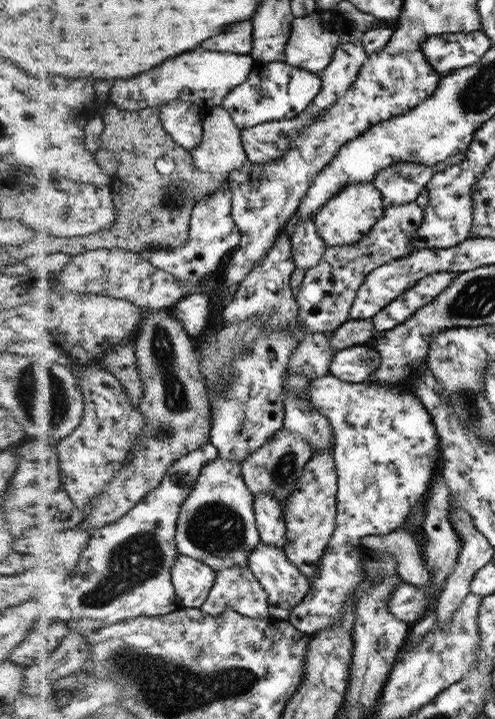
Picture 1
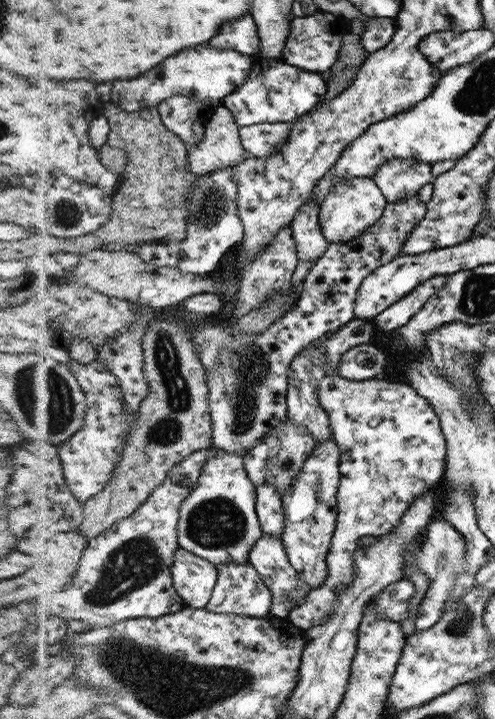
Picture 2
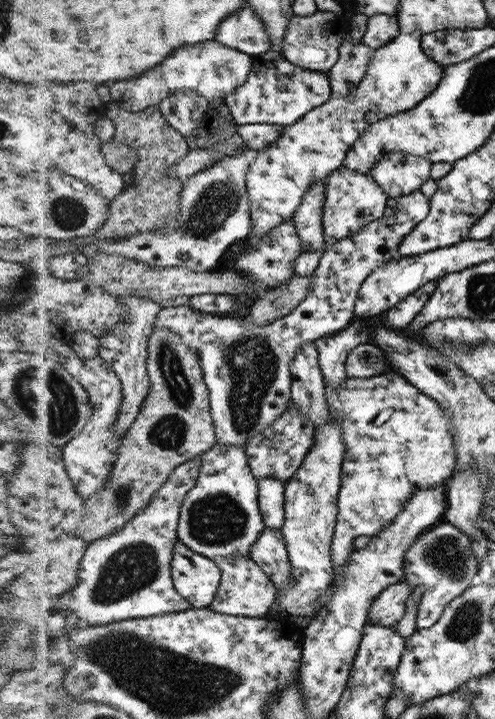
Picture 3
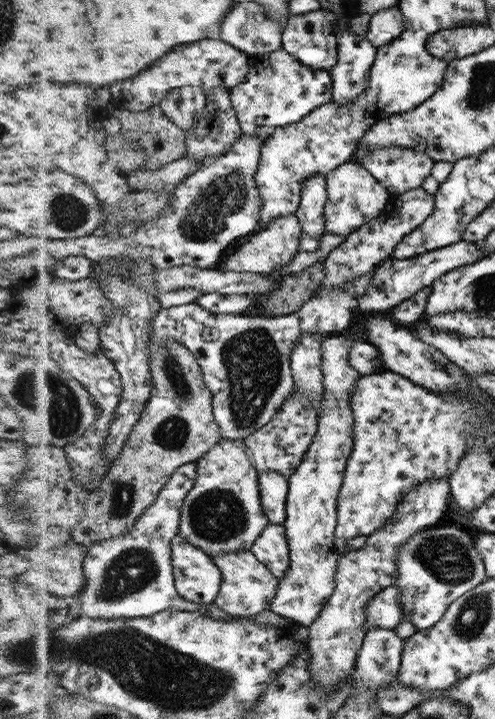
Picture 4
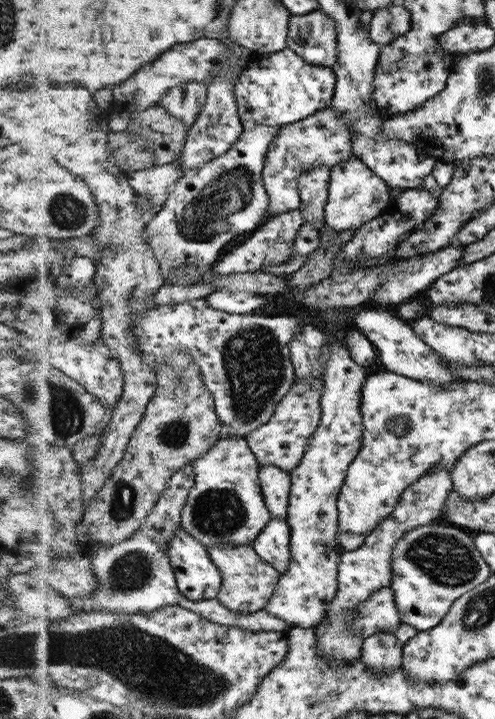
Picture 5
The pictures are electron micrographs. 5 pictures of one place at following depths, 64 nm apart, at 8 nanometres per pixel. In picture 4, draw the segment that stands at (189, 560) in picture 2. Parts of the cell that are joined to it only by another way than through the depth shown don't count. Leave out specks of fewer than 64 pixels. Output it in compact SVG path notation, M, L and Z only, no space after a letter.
M181 535L174 540L173 548L173 564L181 596L202 605L214 603L219 598L224 577L212 555Z

